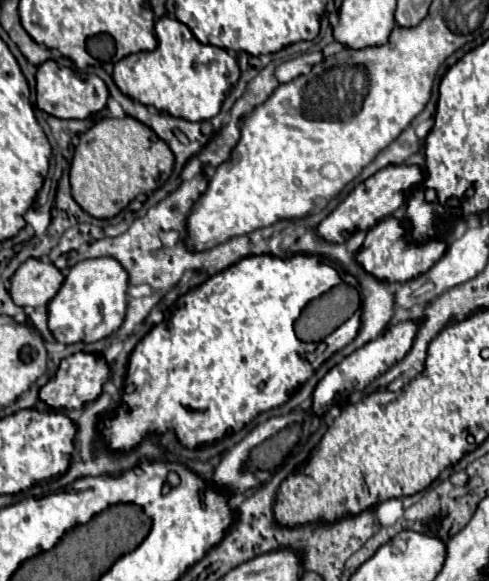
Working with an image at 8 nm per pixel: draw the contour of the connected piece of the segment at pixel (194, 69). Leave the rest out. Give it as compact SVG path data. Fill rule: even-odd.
M160 17L154 25L158 47L150 53L134 53L114 65L118 89L142 105L152 105L172 117L204 121L214 117L230 89L240 77L240 67L226 49L202 45L192 31L172 17Z

